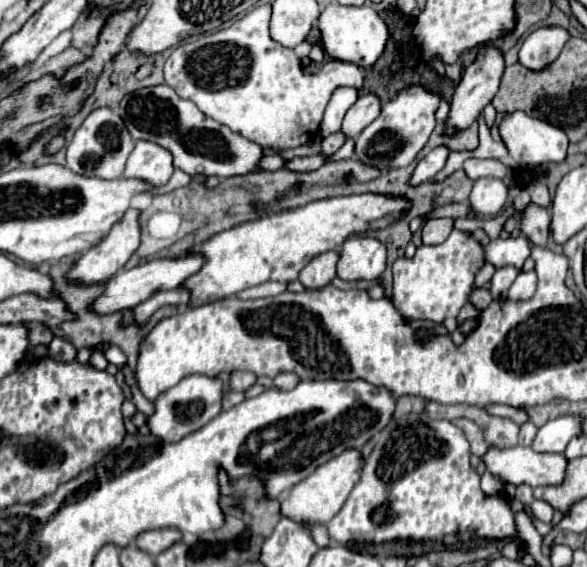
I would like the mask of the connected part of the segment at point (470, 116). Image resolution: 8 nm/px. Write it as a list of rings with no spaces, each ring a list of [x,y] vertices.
[[[481,46],[475,62],[471,66],[467,66],[461,82],[455,88],[455,96],[451,100],[451,112],[449,112],[449,118],[447,118],[447,126],[449,126],[451,134],[453,134],[453,130],[463,130],[465,126],[471,126],[477,120],[477,116],[483,112],[483,108],[497,94],[503,72],[505,72],[503,52],[497,46]]]

